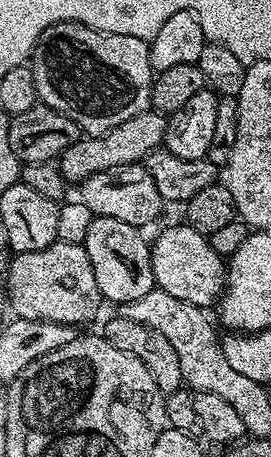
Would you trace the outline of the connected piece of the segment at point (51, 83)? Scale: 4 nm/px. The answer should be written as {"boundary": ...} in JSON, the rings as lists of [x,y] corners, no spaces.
{"boundary":[[[63,21],[50,26],[32,49],[30,64],[37,98],[54,111],[66,115],[80,126],[81,134],[99,135],[108,133],[119,124],[144,112],[152,104],[152,82],[154,70],[148,54],[149,42],[134,39],[134,35],[100,33],[80,25],[76,21]]]}

